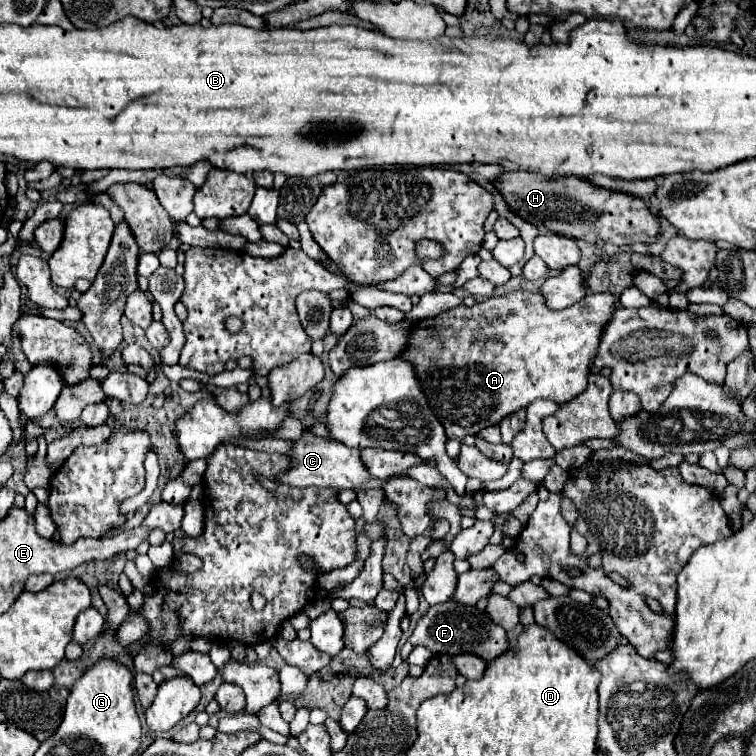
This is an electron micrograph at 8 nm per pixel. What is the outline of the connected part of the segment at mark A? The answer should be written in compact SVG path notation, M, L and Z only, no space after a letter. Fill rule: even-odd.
M517 290L517 292L511 292L507 296L493 296L493 298L487 298L483 302L477 302L473 308L467 308L465 304L459 304L457 308L445 310L435 318L423 320L423 324L419 324L419 328L411 332L411 336L407 340L407 348L403 350L401 358L407 360L415 368L417 380L421 382L421 388L423 388L425 398L429 402L429 408L433 410L433 414L443 424L443 428L447 432L447 438L449 440L453 440L453 438L463 440L467 434L477 436L483 428L499 424L505 416L509 416L509 414L513 414L513 412L517 412L521 408L527 408L527 404L537 400L537 398L549 398L549 400L553 400L557 404L565 404L565 402L573 400L577 394L581 394L585 390L585 386L587 386L587 374L591 370L591 362L593 362L593 356L597 352L597 346L599 346L601 330L603 330L603 326L609 322L611 314L613 314L613 302L615 302L613 294L587 294L581 302L577 302L577 304L565 308L565 310L549 310L545 306L545 300L543 300L541 294Z

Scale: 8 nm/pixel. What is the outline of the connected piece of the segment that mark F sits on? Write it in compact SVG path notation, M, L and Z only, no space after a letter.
M443 602L439 606L431 606L431 610L419 620L411 638L401 646L401 658L407 660L409 652L415 646L427 646L433 654L477 654L483 660L493 660L509 648L507 632L493 624L485 612L477 612L473 606L459 606L455 602Z

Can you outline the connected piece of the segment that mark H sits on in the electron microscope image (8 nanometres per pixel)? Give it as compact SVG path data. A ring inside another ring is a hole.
M505 172L501 174L495 182L497 190L501 192L501 196L505 198L507 206L511 212L515 212L517 216L521 216L523 220L527 220L529 224L533 224L539 234L563 234L575 240L587 240L587 242L609 242L615 246L627 246L627 244L635 244L635 242L653 242L659 234L659 218L647 208L645 200L625 194L625 192L613 192L601 186L591 184L587 178L545 178L541 174L533 174L533 172Z

